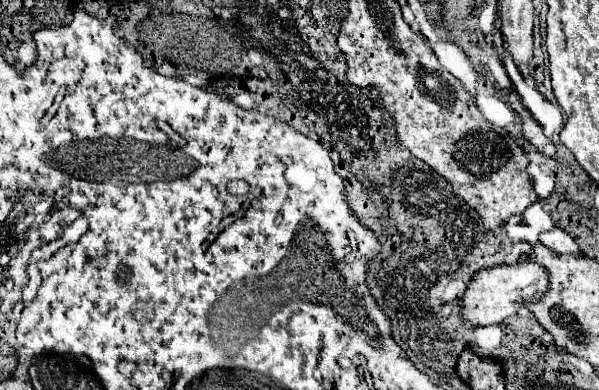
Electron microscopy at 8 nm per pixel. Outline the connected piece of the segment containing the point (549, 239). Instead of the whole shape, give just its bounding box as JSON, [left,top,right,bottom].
[538,228,580,254]

